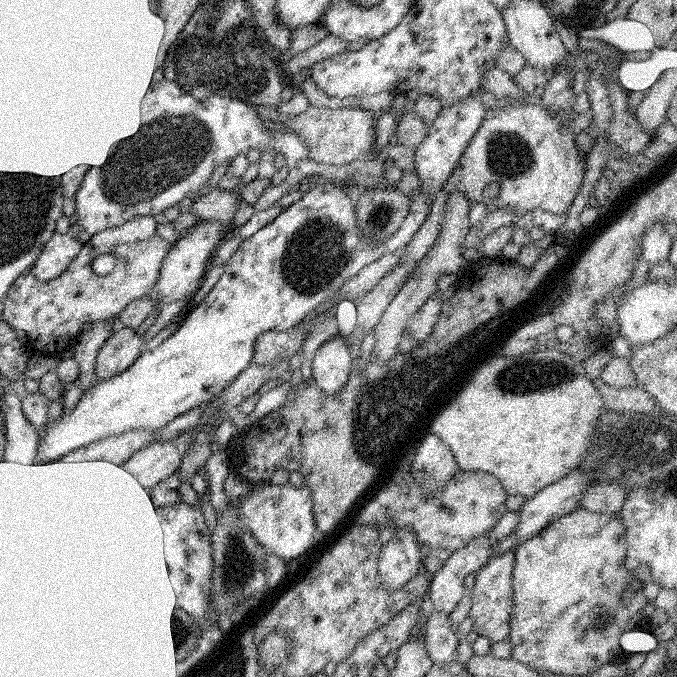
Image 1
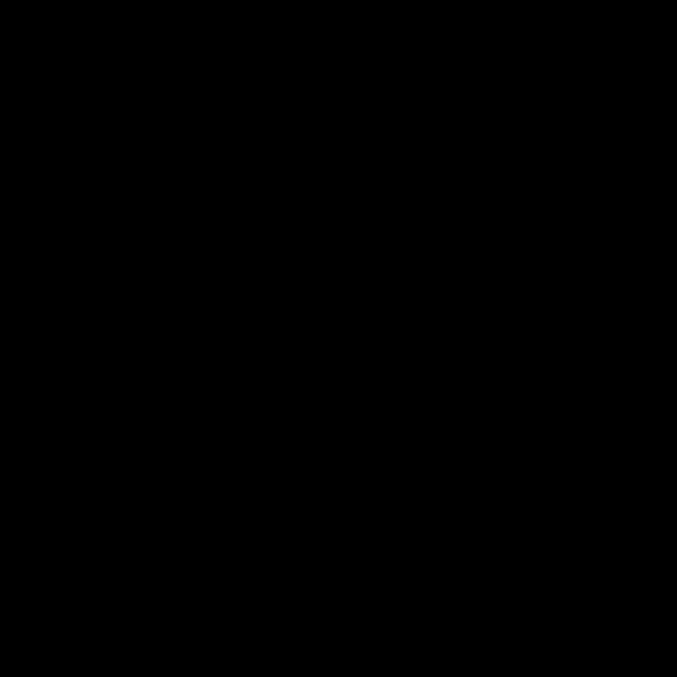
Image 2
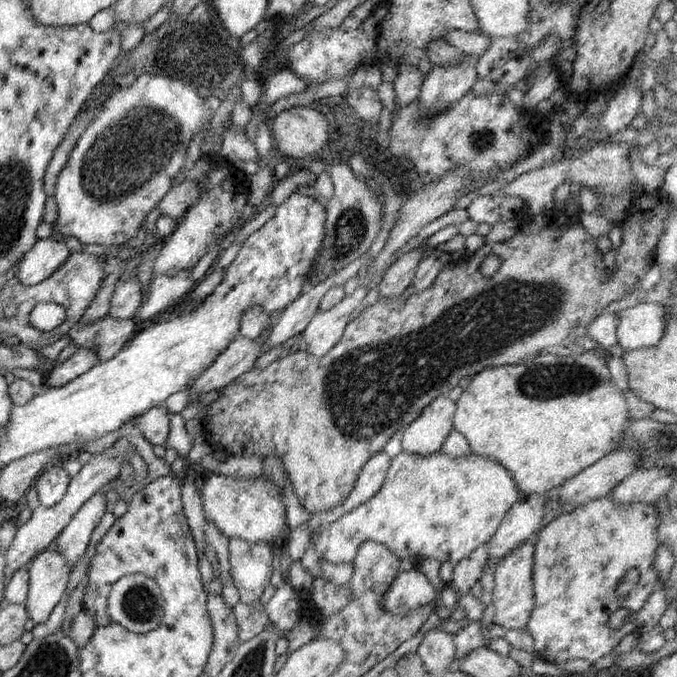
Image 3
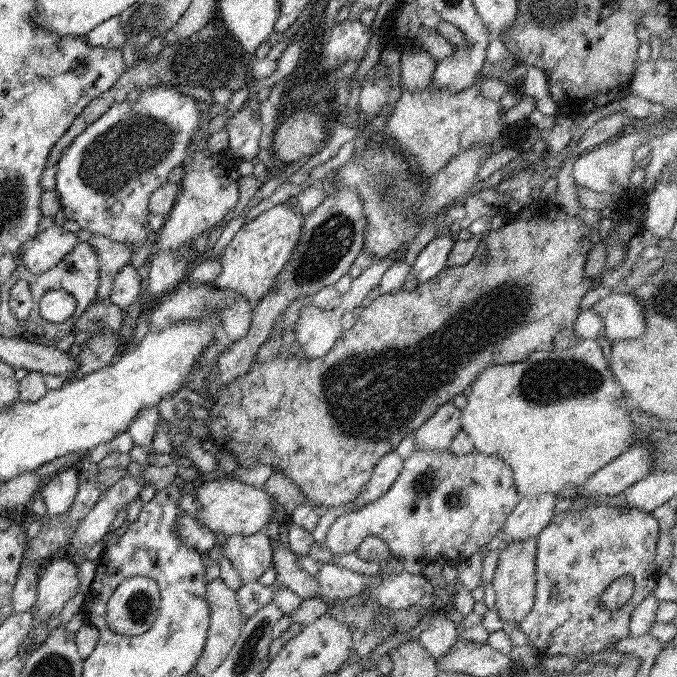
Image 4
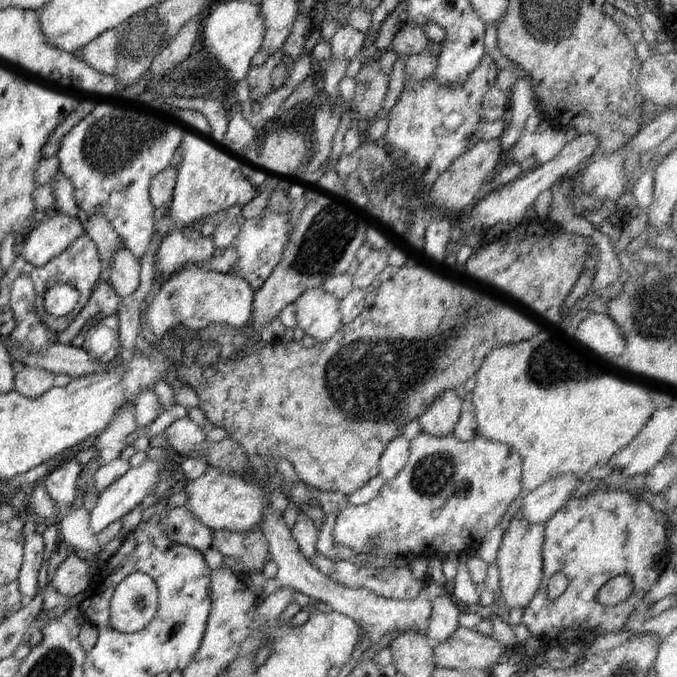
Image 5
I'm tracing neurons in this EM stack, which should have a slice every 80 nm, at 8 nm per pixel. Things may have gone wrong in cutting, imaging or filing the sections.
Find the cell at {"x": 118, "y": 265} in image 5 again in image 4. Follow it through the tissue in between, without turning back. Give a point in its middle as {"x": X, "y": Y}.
{"x": 128, "y": 284}

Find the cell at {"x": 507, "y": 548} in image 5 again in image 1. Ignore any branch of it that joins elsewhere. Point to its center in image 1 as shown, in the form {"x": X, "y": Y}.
{"x": 493, "y": 595}

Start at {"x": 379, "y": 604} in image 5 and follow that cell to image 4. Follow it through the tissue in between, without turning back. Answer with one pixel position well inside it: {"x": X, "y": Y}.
{"x": 290, "y": 576}

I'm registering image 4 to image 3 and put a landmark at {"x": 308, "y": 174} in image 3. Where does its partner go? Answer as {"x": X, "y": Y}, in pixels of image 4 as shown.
{"x": 306, "y": 174}

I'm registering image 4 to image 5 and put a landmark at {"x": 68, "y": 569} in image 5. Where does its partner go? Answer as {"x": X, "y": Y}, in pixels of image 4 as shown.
{"x": 67, "y": 572}

